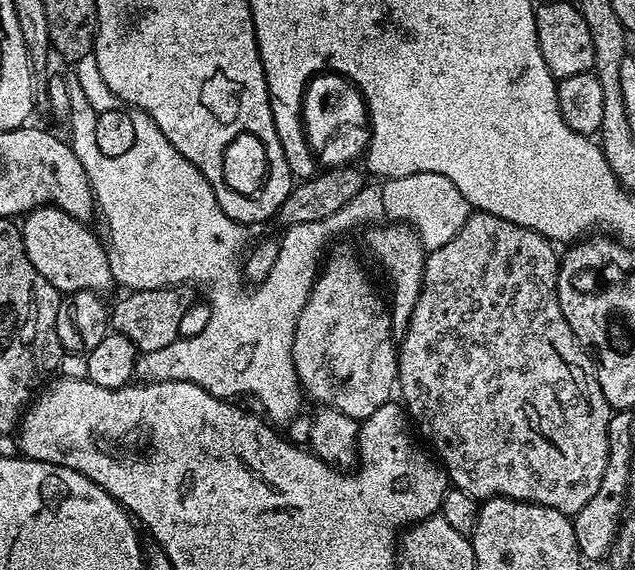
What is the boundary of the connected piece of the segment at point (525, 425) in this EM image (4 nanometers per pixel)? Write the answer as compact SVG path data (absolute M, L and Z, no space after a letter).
M470 212L459 235L455 235L451 243L443 243L443 247L432 250L426 256L419 303L415 303L415 311L411 311L409 325L399 341L396 388L399 390L399 397L401 393L400 400L408 416L415 422L419 433L421 428L420 436L443 462L445 472L449 474L450 482L456 488L467 491L467 495L478 499L510 497L512 501L530 501L572 515L587 507L588 501L595 496L595 491L599 491L599 483L603 483L603 471L607 471L611 410L599 387L594 358L578 341L563 315L563 307L557 294L559 253L553 249L556 249L554 242L527 227L519 227L507 219L499 219L499 215Z

